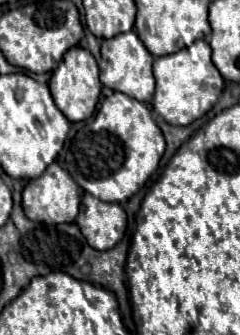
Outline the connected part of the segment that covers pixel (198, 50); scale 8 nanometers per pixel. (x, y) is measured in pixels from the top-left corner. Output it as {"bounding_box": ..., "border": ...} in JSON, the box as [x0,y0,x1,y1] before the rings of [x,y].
{"bounding_box":[153,40,223,126],"border":[[[197,40],[189,48],[181,48],[175,54],[155,58],[153,74],[157,80],[153,110],[173,126],[189,126],[205,116],[223,92],[223,78],[211,62],[211,46],[205,40]]]}

